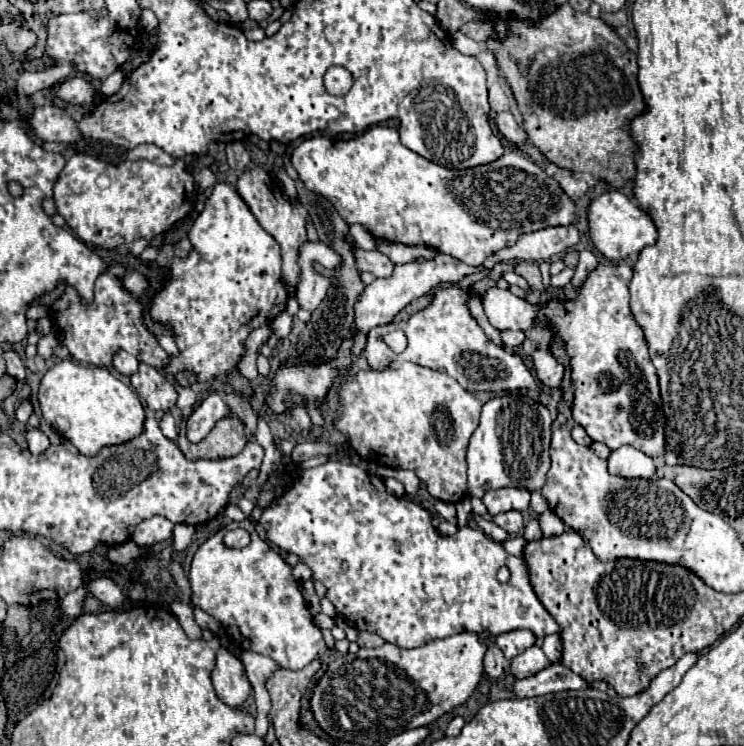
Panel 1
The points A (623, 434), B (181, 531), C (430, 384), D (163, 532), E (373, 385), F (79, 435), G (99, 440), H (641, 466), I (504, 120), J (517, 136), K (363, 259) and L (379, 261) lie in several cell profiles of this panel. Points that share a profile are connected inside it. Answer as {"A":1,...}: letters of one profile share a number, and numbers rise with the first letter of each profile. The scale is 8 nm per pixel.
{"A":1,"B":2,"C":3,"D":4,"E":3,"F":5,"G":5,"H":6,"I":7,"J":7,"K":8,"L":8}

